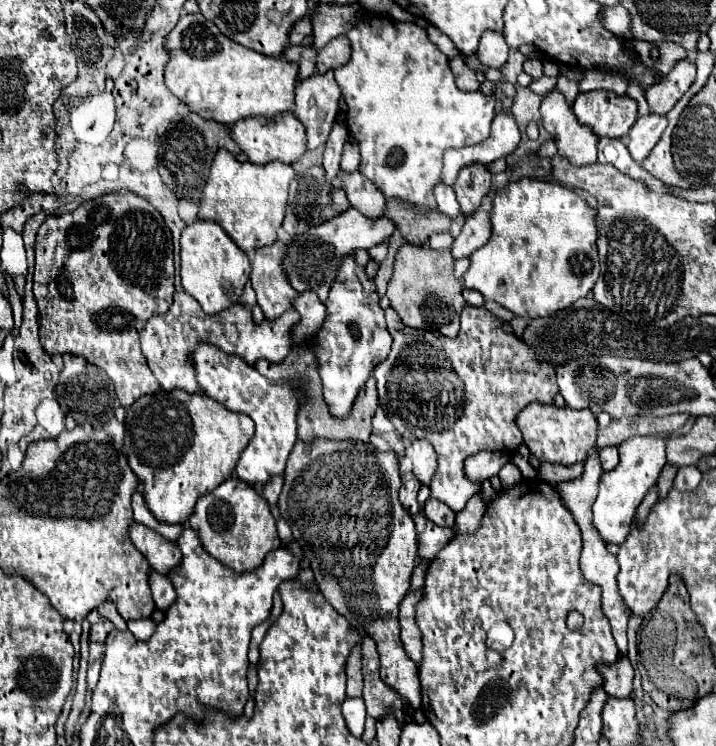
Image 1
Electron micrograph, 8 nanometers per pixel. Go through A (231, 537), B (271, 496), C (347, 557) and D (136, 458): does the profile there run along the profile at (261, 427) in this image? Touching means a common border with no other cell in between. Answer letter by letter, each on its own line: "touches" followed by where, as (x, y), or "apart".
A: touches (242, 479)
B: touches (271, 477)
C: touches (288, 456)
D: touches (235, 412)

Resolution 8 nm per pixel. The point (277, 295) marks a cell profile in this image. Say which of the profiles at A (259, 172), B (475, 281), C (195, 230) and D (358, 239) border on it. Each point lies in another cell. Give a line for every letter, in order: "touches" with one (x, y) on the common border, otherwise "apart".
A: touches (264, 245)
B: apart
C: touches (251, 268)
D: touches (286, 270)

